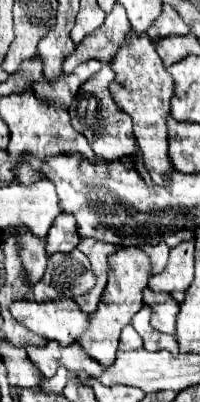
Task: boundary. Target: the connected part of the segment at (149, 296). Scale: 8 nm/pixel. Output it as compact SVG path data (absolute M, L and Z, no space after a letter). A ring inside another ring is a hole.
M147 288L143 292L143 302L151 306L151 326L159 332L175 334L175 318L179 312L179 304L175 302L175 298L167 292L153 292L151 288Z

